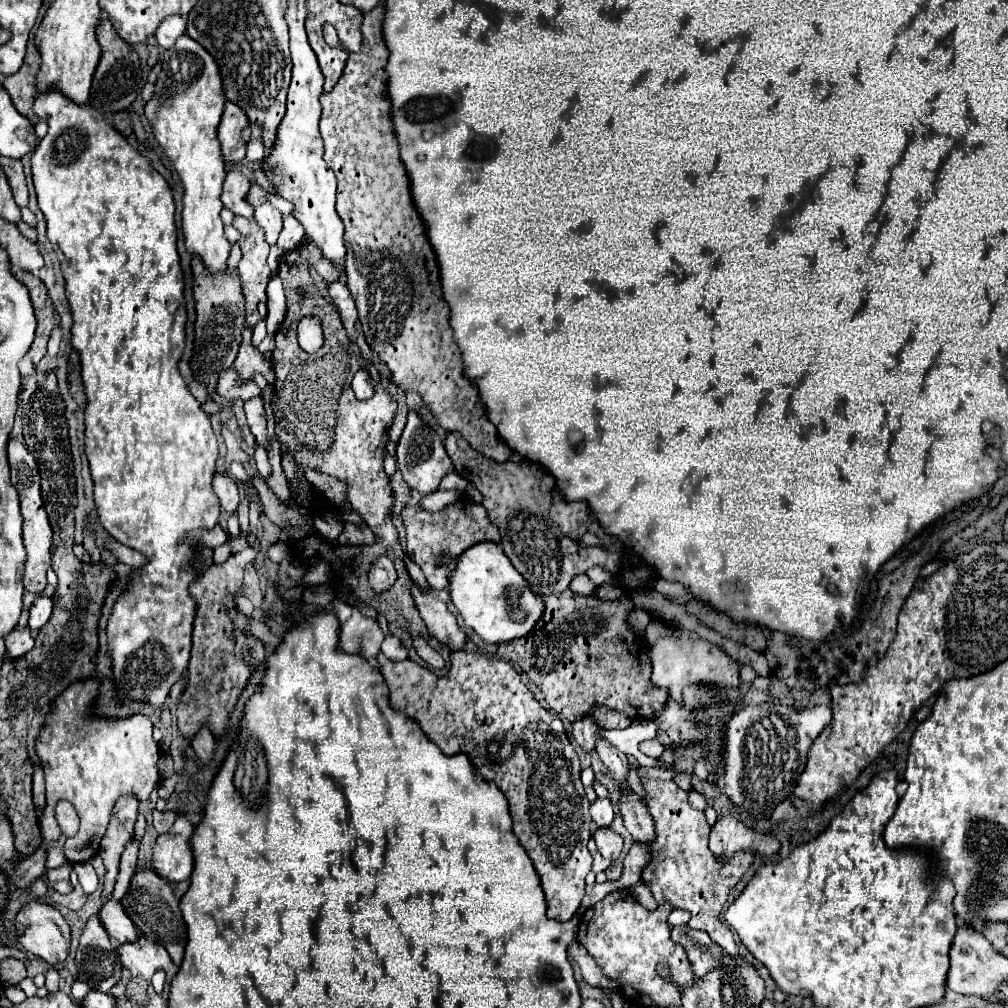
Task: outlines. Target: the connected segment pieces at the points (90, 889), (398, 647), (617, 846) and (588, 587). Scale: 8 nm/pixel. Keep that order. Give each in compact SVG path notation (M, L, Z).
M91 862L76 863L73 868L77 872L79 884L84 893L92 894L99 887L99 879Z
M392 634L386 636L386 640L384 640L384 644L382 644L382 652L384 652L384 656L390 658L390 660L406 660L406 658L408 658L408 652L406 652L402 640L396 638L396 636L392 636Z
M598 828L594 830L594 840L598 846L598 852L604 858L618 858L622 852L622 836L616 834L612 828Z
M580 574L580 576L576 576L574 582L572 582L572 590L578 592L578 594L594 594L594 592L598 590L598 586L596 586L586 574Z

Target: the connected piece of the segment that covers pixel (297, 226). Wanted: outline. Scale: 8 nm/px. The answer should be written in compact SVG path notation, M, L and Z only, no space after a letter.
M291 214L283 216L283 228L279 235L277 246L282 254L293 250L301 241L304 228Z

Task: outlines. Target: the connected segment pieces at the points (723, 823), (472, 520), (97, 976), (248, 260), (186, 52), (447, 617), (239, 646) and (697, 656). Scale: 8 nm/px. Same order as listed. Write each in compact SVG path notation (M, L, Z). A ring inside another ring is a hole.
M730 816L718 818L718 822L710 828L710 850L716 852L716 856L730 858L734 852L748 848L772 858L778 854L780 842L776 836L748 828L744 822Z
M412 492L412 494L416 494L416 498L412 500L412 504L408 502L408 506L402 512L404 526L406 526L406 538L408 538L406 552L422 568L430 588L444 590L444 588L448 588L448 576L456 570L460 556L478 542L486 542L486 540L500 542L500 532L494 524L490 524L482 504L474 504L470 500L458 500L450 506L442 508L440 512L426 512L420 508L422 494L420 492ZM426 548L432 554L430 558L422 556Z
M94 914L80 936L80 946L76 950L76 966L78 966L78 980L86 982L92 990L108 992L120 978L120 960L118 954Z
M236 218L234 226L240 230L240 240L238 246L242 248L242 260L238 262L238 274L244 284L244 298L246 298L246 324L250 328L256 326L266 316L266 286L270 282L270 268L266 264L268 258L268 242L264 240L264 230L256 224L254 218Z
M188 34L180 36L174 48L164 52L156 94L144 106L144 112L156 140L164 148L184 186L182 228L186 248L192 256L200 256L210 272L222 272L230 256L230 242L224 236L224 224L220 220L220 210L224 208L220 192L226 176L226 164L216 136L224 104L226 96L216 60L212 60L212 56Z
M416 584L412 586L412 596L422 620L428 626L432 638L446 644L450 650L462 650L466 644L466 634L456 622L456 616L448 610L444 602L440 602L430 590L422 592Z
M246 548L238 552L238 556L230 556L226 562L208 568L188 588L190 596L196 600L196 620L192 632L192 662L188 662L188 686L178 704L178 728L186 738L192 738L202 724L208 724L214 734L222 734L228 714L234 708L252 670L256 670L266 658L264 644L254 636L242 634L250 618L238 614L234 608L244 566L254 558L256 550Z
M672 630L670 636L658 638L654 644L650 644L650 656L652 656L652 682L656 686L662 686L668 690L668 694L682 702L682 688L690 682L710 682L718 684L718 688L724 686L738 686L738 662L732 660L718 644L712 644L710 640L700 638L696 632L688 630Z

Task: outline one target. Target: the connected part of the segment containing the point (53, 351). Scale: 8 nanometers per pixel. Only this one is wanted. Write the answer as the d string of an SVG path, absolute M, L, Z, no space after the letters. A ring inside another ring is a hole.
M54 328L51 332L51 337L47 345L47 355L54 357L59 352L59 346L62 339L60 328Z

